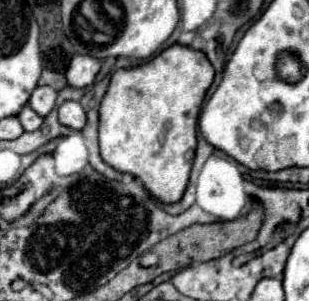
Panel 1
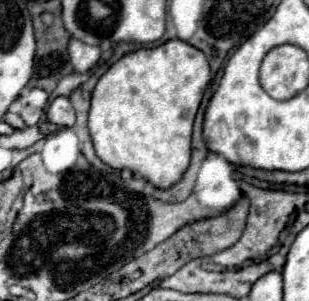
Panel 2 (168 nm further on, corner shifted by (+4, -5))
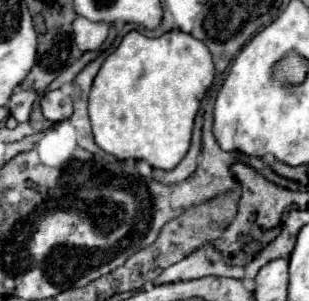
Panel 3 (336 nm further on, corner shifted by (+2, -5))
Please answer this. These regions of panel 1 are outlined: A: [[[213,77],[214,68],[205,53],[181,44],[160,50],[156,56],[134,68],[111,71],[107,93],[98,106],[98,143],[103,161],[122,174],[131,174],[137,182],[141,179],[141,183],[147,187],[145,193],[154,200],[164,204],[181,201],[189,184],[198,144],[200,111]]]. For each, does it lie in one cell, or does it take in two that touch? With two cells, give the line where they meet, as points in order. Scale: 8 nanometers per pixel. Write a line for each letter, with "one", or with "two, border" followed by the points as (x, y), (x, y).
A: one

